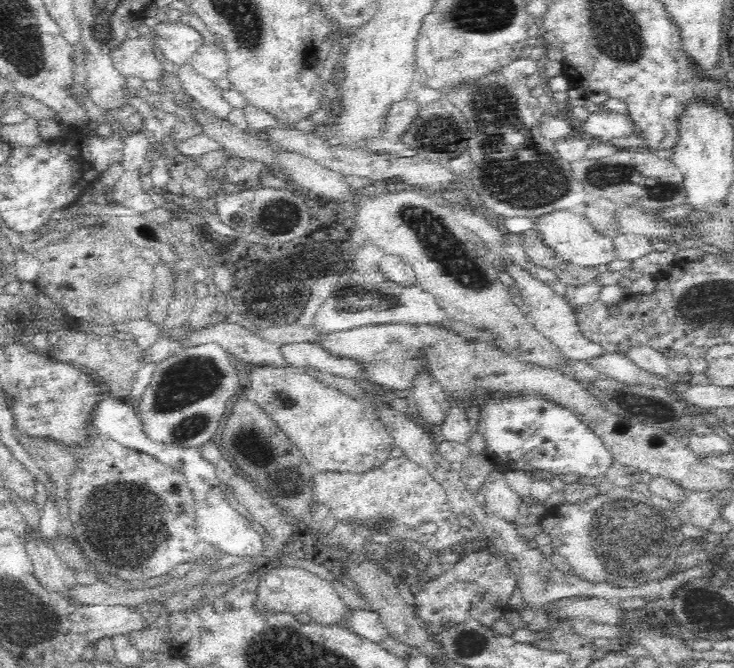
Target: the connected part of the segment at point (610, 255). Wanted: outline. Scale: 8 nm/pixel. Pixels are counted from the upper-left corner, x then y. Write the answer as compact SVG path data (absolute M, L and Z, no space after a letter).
M570 212L551 213L535 218L536 229L533 233L543 237L542 242L553 249L559 261L573 263L583 268L606 266L616 260L614 239L598 233L584 215Z

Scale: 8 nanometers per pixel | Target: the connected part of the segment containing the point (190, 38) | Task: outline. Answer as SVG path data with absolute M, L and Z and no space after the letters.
M181 19L162 22L153 29L152 38L166 59L175 65L185 63L195 52L204 49L202 34Z

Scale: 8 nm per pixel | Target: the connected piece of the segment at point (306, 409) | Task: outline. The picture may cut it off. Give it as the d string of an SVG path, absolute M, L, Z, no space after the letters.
M254 366L247 391L298 447L306 466L312 471L366 472L391 456L393 440L377 417L377 397L376 401L371 397L366 398L368 402L356 402L296 366Z

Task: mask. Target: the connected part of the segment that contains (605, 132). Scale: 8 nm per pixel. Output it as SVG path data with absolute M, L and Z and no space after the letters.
M598 110L589 114L587 120L579 125L582 132L596 136L599 141L610 143L616 138L634 136L638 129L637 124L627 113Z

